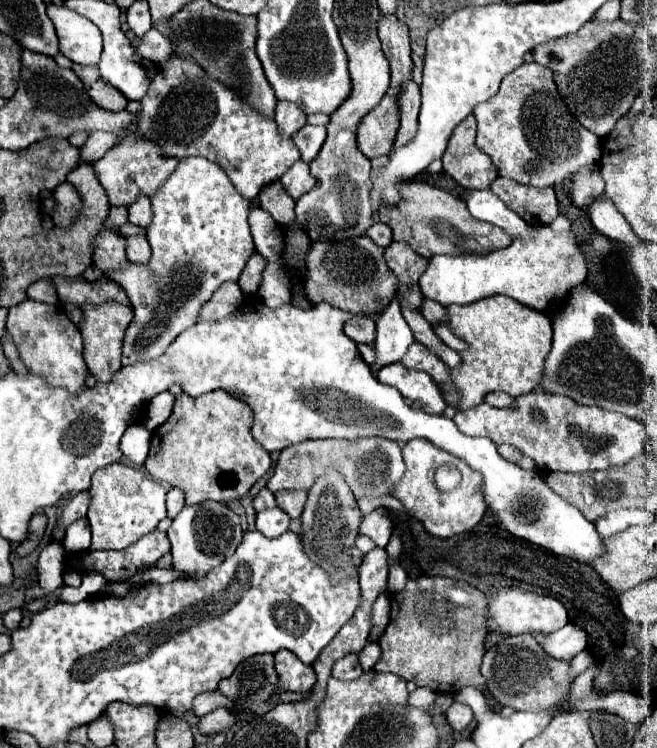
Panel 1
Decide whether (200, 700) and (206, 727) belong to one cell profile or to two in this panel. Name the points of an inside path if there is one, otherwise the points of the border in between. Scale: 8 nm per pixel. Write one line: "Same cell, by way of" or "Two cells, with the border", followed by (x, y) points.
Two cells, with the border (200, 717), (205, 716), (206, 714), (208, 714), (208, 712), (213, 712), (214, 710), (217, 710), (221, 707), (232, 710)

